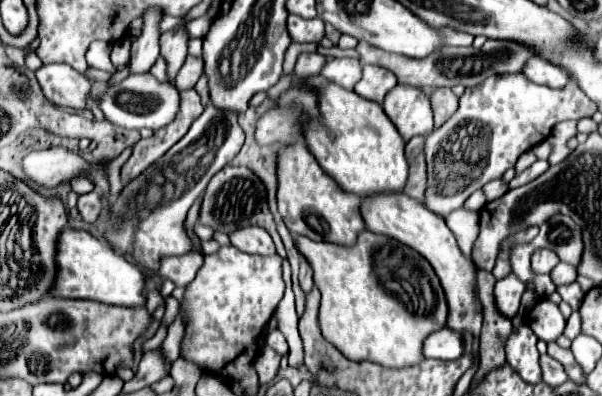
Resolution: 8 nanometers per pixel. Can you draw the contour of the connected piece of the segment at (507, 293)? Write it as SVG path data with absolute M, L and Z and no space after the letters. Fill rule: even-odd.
M511 273L509 277L505 277L503 281L497 281L495 285L495 307L503 317L515 317L515 313L519 311L519 301L521 295L525 291L525 285L515 277L515 273Z

